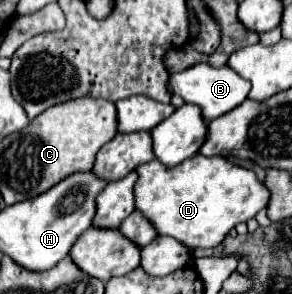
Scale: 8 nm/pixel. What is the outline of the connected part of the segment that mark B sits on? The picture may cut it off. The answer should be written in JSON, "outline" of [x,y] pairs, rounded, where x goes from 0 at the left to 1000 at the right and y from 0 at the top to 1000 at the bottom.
{"outline":[[[685,211],[685,218],[664,218],[664,224],[637,231],[630,245],[589,252],[582,299],[589,299],[589,313],[610,313],[637,347],[685,361],[699,408],[719,415],[719,408],[801,374],[808,361],[822,361],[849,333],[856,279],[836,272],[829,259],[815,259],[781,218],[767,218],[753,231],[733,231],[712,211]]]}

